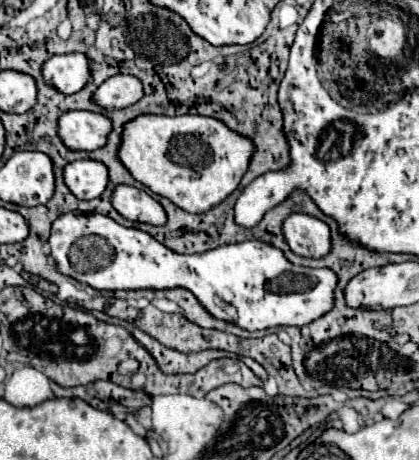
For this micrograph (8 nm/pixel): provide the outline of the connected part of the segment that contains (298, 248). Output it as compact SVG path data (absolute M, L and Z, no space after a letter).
M292 213L284 221L286 241L296 255L320 259L332 249L330 227L306 213Z

